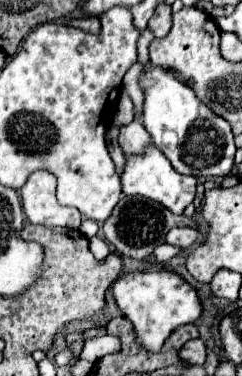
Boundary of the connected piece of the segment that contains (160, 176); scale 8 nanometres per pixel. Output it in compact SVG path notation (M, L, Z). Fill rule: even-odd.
M156 146L146 148L144 156L126 158L126 170L124 170L124 176L122 176L122 190L124 190L124 194L134 194L134 196L144 196L144 198L156 200L162 206L166 206L168 210L172 210L174 214L182 214L184 208L194 202L196 184L198 182L196 182L194 176L178 174L170 166L168 158Z

